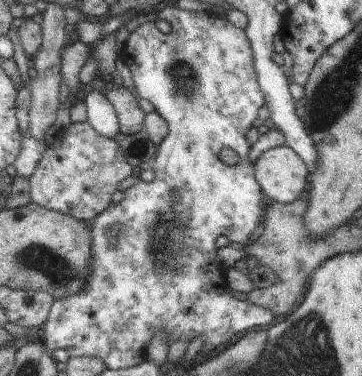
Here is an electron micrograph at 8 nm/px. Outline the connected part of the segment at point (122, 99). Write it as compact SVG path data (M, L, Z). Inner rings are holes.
M114 87L107 92L106 97L117 113L121 133L129 135L143 130L145 112L139 107L138 95L125 87Z

